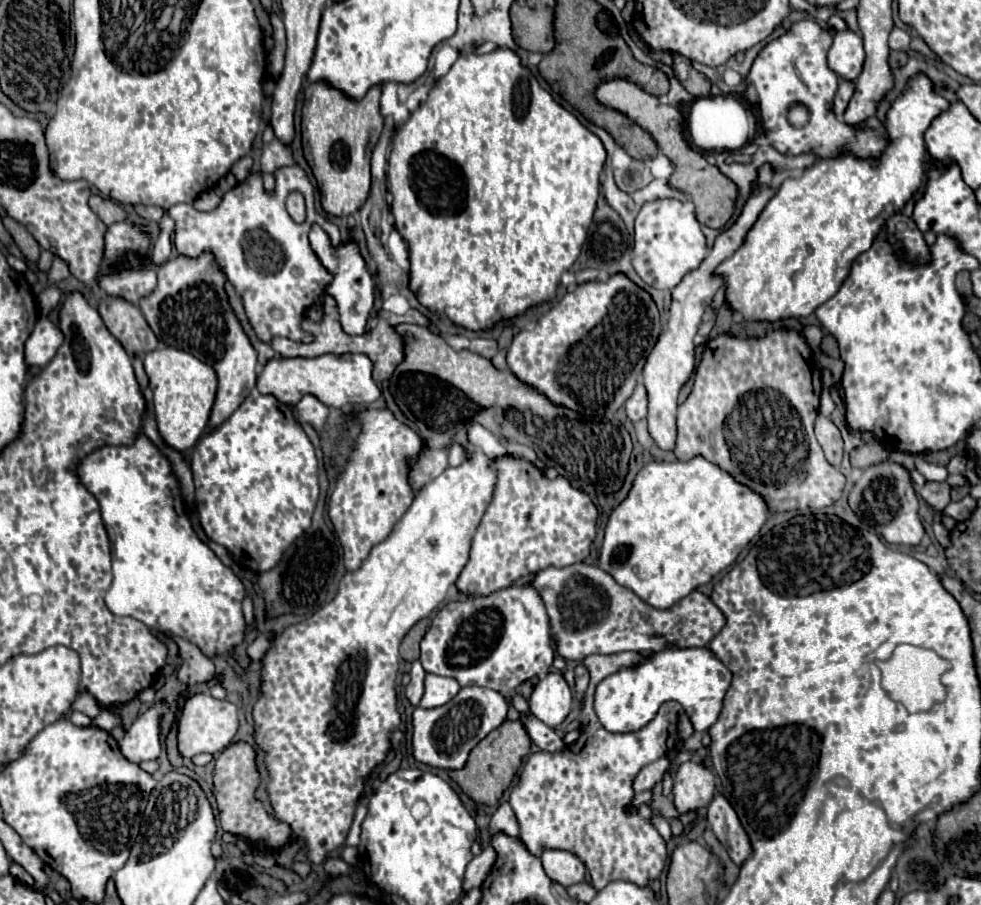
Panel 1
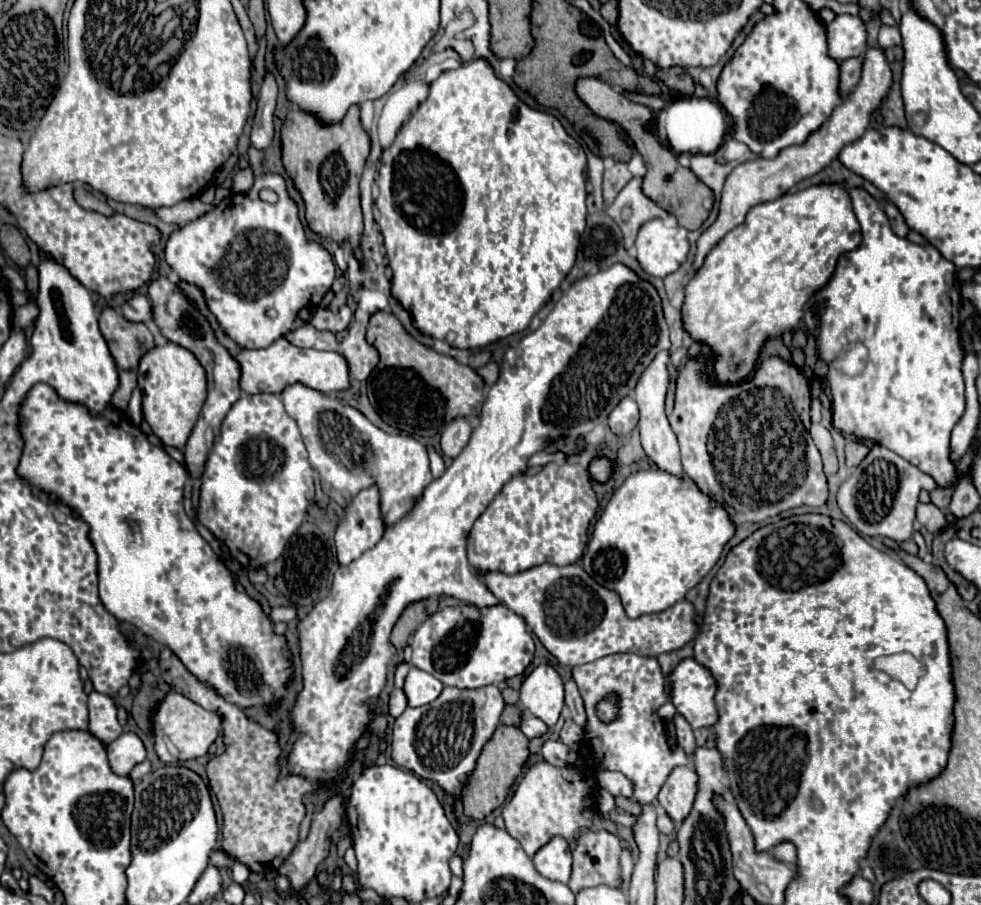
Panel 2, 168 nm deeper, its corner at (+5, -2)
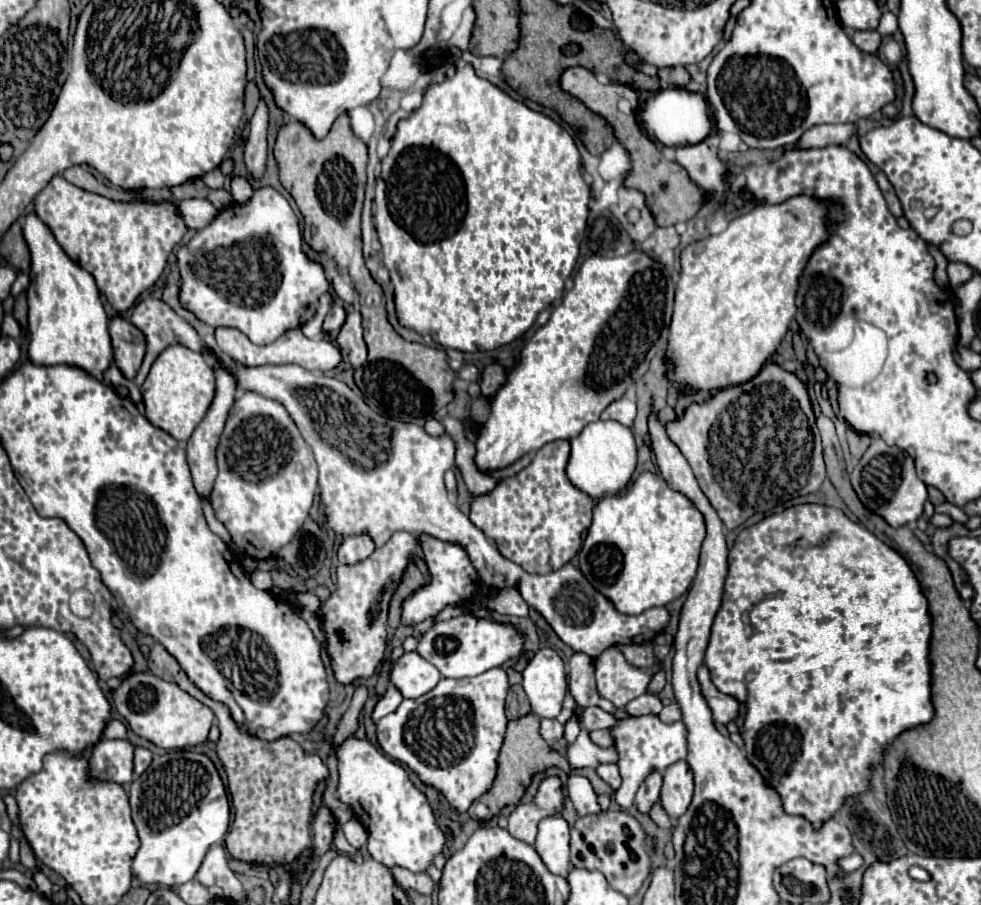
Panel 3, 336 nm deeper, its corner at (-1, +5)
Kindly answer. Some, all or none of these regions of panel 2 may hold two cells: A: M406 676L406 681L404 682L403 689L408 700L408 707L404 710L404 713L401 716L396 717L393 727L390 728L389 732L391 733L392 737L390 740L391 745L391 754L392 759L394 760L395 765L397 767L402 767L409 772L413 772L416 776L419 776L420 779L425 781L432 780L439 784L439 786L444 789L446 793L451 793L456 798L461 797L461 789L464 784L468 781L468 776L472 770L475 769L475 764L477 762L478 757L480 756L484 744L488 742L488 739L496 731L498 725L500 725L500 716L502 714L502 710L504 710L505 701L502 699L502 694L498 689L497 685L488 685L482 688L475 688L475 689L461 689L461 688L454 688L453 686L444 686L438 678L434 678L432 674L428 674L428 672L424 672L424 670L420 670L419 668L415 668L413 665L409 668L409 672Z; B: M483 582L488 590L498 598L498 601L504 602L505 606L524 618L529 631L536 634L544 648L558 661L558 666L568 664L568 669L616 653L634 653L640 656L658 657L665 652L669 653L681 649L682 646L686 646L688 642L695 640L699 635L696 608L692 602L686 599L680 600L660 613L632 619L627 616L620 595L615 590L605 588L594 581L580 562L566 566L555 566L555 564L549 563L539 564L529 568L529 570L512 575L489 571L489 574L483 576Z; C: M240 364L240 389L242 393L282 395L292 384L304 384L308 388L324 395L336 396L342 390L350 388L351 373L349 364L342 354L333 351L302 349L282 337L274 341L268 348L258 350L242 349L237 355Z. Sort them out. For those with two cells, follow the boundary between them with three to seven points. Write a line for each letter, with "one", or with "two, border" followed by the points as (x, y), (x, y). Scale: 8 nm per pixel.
A: two, border (445, 687), (432, 701), (423, 705), (408, 707)
B: one
C: one

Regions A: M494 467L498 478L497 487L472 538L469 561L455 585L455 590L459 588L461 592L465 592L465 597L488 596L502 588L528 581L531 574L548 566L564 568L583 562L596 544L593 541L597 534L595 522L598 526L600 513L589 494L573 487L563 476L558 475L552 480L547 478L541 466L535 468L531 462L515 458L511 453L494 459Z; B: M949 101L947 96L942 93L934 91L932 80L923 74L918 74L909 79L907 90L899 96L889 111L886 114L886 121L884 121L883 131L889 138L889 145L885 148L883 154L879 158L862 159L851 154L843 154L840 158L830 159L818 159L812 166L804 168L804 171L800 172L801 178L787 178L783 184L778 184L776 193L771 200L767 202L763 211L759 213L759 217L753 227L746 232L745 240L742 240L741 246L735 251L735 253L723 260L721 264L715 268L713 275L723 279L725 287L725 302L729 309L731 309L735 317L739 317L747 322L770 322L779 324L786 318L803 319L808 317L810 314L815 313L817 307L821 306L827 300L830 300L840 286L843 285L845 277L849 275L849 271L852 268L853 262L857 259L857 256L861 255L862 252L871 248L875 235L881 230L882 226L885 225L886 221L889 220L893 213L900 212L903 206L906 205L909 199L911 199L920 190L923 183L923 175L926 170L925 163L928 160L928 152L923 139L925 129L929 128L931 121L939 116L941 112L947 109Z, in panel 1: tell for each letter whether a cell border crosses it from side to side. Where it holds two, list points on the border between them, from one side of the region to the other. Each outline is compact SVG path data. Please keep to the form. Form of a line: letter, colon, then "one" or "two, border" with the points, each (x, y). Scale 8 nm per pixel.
A: one
B: one

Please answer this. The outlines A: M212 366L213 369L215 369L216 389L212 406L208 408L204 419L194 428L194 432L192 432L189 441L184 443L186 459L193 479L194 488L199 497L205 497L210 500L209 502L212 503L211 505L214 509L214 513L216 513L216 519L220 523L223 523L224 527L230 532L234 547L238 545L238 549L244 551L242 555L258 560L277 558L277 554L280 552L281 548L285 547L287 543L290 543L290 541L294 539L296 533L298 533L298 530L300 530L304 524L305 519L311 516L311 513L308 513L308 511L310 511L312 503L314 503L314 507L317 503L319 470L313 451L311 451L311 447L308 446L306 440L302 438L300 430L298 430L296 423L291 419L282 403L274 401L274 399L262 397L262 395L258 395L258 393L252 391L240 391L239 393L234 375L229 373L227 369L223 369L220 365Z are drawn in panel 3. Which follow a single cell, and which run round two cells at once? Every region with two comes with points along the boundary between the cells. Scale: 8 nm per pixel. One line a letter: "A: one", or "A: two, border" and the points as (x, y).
A: two, border (238, 392), (234, 396), (217, 440), (217, 473), (209, 498)

